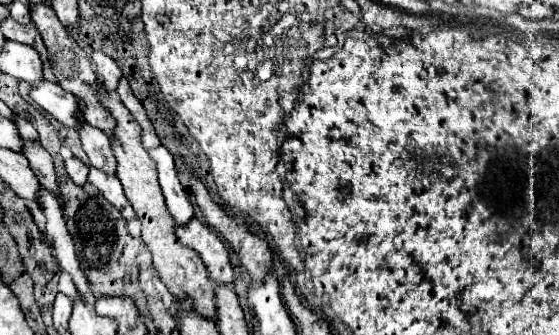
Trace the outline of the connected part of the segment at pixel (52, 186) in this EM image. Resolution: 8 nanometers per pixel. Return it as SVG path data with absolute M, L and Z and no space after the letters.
M25 141L23 155L27 157L39 183L45 189L49 189L49 193L53 193L57 199L61 199L61 191L57 189L57 177L55 177L55 167L53 167L51 155L39 143L29 143L29 141Z

